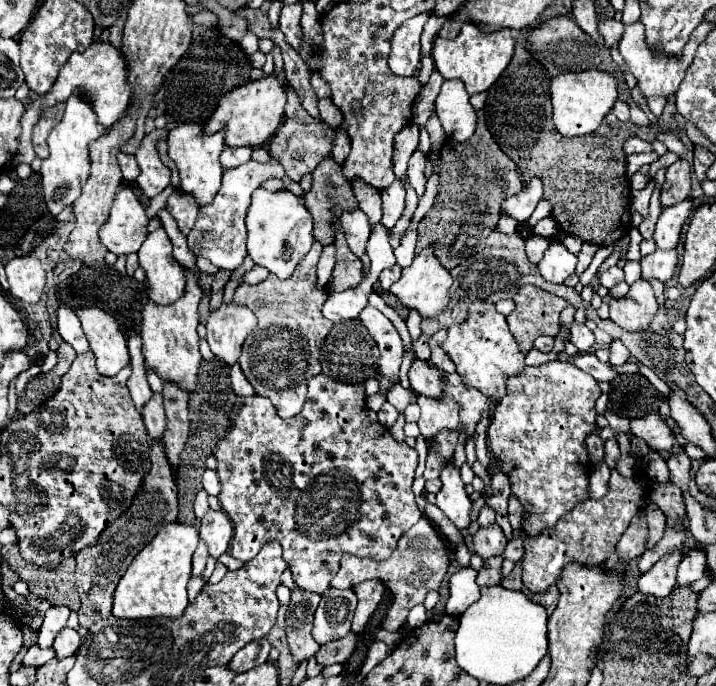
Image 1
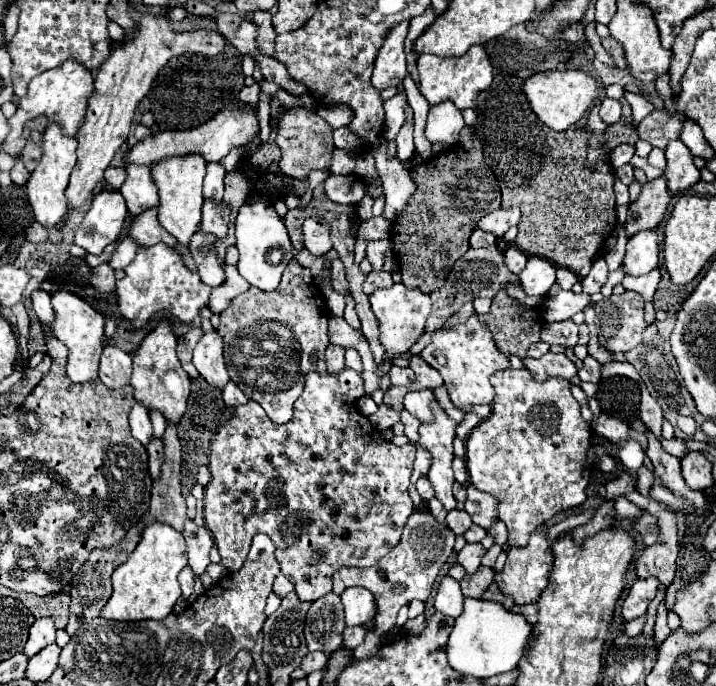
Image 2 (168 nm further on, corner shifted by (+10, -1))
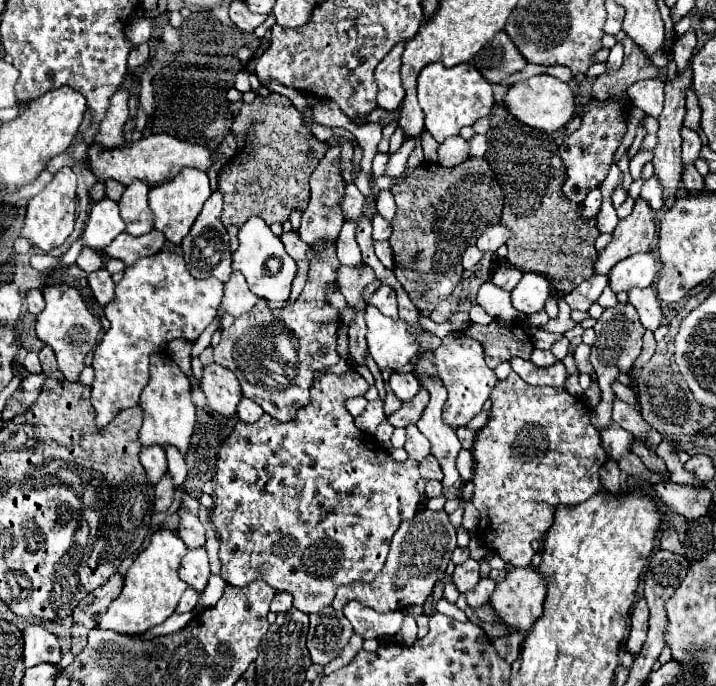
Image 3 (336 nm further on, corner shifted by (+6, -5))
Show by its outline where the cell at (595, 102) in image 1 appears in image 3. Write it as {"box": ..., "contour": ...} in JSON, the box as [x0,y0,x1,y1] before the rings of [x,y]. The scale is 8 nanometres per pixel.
{"box":[504,75,574,131],"contour":[[[534,75],[522,83],[514,83],[506,97],[504,107],[524,125],[538,129],[538,131],[560,131],[564,125],[574,117],[574,95],[566,83],[550,75]]]}

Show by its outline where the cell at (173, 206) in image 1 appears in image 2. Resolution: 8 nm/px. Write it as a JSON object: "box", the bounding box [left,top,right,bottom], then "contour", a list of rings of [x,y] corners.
{"box":[130,207,176,247],"contour":[[[152,207],[148,211],[144,211],[140,217],[134,219],[130,233],[132,239],[138,241],[140,247],[150,247],[156,243],[166,243],[170,247],[176,247],[176,237],[172,237],[158,221],[158,207]]]}

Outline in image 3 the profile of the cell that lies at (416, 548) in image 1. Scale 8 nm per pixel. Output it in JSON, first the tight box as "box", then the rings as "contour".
{"box":[332,509,456,613],"contour":[[[422,509],[416,513],[412,521],[404,521],[394,533],[386,565],[376,575],[376,579],[372,583],[350,583],[340,587],[336,591],[332,607],[342,609],[350,599],[356,599],[380,613],[400,611],[410,605],[424,605],[440,573],[446,571],[446,565],[454,549],[456,549],[456,529],[450,523],[448,515],[444,511]]]}

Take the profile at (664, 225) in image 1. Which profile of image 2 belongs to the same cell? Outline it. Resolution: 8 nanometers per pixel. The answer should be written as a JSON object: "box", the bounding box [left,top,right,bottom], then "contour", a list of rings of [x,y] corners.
{"box":[622,231,658,275],"contour":[[[640,231],[628,239],[622,265],[630,275],[644,275],[658,265],[658,231]]]}

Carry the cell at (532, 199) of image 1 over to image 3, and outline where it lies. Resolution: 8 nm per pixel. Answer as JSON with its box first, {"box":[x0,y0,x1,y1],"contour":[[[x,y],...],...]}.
{"box":[476,225,510,253],"contour":[[[490,225],[482,235],[480,235],[480,239],[476,241],[476,247],[480,249],[480,251],[484,251],[484,253],[496,253],[496,249],[500,247],[500,245],[504,245],[506,241],[508,241],[508,237],[510,237],[510,233],[508,233],[508,229],[506,227],[502,227],[502,225]]]}

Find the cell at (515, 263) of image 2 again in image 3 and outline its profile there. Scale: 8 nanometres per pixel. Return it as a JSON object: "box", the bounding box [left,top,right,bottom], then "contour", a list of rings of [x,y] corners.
{"box":[492,265,522,291],"contour":[[[502,265],[502,267],[498,267],[496,271],[494,271],[494,275],[492,275],[492,283],[494,285],[498,285],[500,289],[506,289],[506,291],[512,291],[512,287],[518,283],[522,279],[522,271],[520,269],[516,269],[516,267],[512,267],[512,265]]]}

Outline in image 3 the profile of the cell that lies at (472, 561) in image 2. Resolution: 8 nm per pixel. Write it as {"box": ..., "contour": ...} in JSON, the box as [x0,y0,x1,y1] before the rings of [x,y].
{"box":[452,559,480,593],"contour":[[[468,559],[466,563],[458,565],[452,573],[452,583],[456,585],[456,589],[460,593],[466,593],[470,591],[476,583],[480,581],[480,575],[478,575],[478,561],[474,559]]]}

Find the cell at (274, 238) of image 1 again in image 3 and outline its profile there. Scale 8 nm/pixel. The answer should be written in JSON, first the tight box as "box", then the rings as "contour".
{"box":[232,219,296,303],"contour":[[[248,219],[238,231],[238,249],[232,253],[232,269],[240,271],[246,277],[250,291],[262,299],[284,303],[290,297],[292,281],[296,277],[296,263],[286,253],[282,241],[270,231],[270,227],[260,219]]]}

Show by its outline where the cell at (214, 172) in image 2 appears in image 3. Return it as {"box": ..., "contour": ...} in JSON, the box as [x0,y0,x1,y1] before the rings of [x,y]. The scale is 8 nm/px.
{"box":[184,191,232,281],"contour":[[[214,191],[210,195],[210,199],[204,203],[202,213],[198,215],[196,223],[192,225],[190,233],[184,237],[184,261],[188,265],[188,271],[196,277],[196,279],[208,279],[208,277],[216,277],[218,281],[228,281],[232,275],[232,267],[230,267],[230,243],[228,243],[228,233],[226,227],[220,221],[220,213],[222,213],[222,195],[220,191]]]}

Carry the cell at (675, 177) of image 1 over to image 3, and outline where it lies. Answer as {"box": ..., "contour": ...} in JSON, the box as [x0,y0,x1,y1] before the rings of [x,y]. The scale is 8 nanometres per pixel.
{"box":[594,199,656,275],"contour":[[[636,199],[636,207],[628,219],[622,219],[612,233],[612,241],[598,251],[594,273],[606,275],[618,261],[634,253],[646,253],[652,249],[656,237],[656,225],[652,209],[644,199]]]}

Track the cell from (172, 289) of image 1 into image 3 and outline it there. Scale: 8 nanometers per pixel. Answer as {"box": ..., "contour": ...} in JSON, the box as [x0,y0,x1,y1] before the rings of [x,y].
{"box":[92,253,222,429],"contour":[[[158,253],[152,257],[144,257],[136,261],[136,265],[124,271],[124,279],[116,285],[116,297],[104,307],[104,315],[110,321],[110,329],[102,337],[100,345],[94,351],[94,381],[92,381],[92,405],[96,409],[96,425],[104,429],[120,411],[138,405],[140,391],[148,383],[148,359],[154,353],[164,353],[164,347],[172,339],[194,341],[198,335],[214,321],[216,309],[222,301],[222,283],[214,277],[210,279],[194,279],[186,263],[176,253]]]}

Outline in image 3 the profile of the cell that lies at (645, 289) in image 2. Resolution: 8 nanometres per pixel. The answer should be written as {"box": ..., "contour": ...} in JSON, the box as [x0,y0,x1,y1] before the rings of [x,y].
{"box":[628,287,662,331],"contour":[[[654,287],[628,291],[628,301],[636,307],[636,311],[640,315],[640,323],[642,323],[644,329],[656,331],[660,327],[662,309],[660,309],[660,303],[656,299],[656,289]]]}

